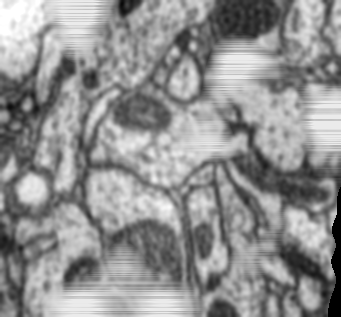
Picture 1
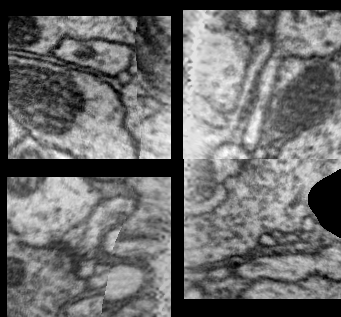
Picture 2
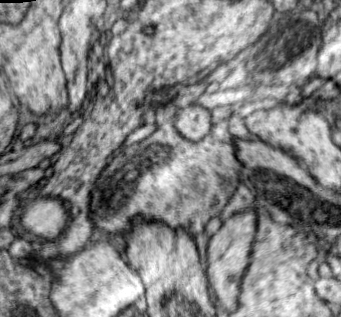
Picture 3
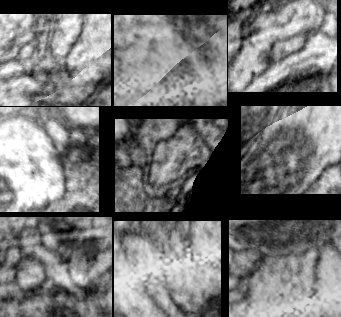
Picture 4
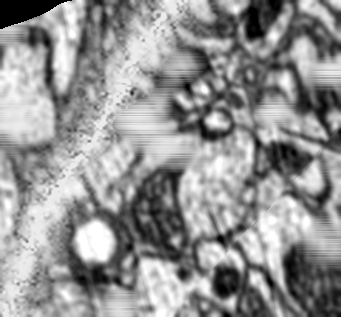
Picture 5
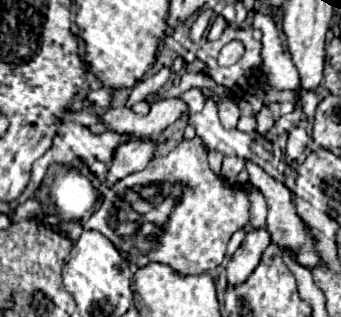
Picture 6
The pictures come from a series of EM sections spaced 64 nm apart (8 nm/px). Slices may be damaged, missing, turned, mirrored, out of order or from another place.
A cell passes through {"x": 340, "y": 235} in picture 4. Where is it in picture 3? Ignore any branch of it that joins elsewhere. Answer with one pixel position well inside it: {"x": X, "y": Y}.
{"x": 243, "y": 200}

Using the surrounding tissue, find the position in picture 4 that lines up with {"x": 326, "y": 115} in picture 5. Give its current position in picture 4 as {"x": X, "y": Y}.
{"x": 262, "y": 42}

